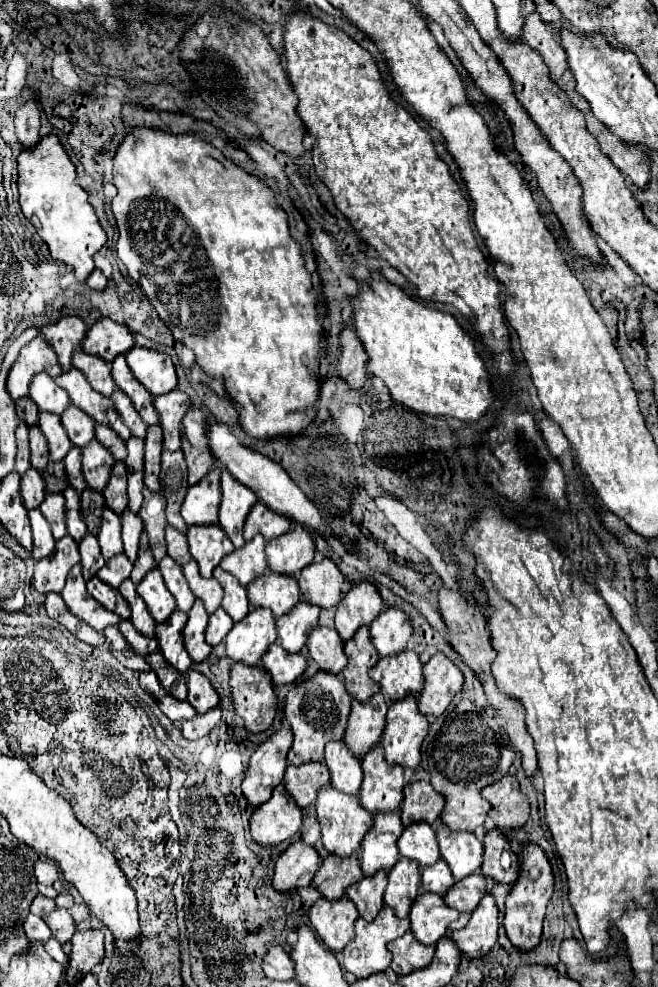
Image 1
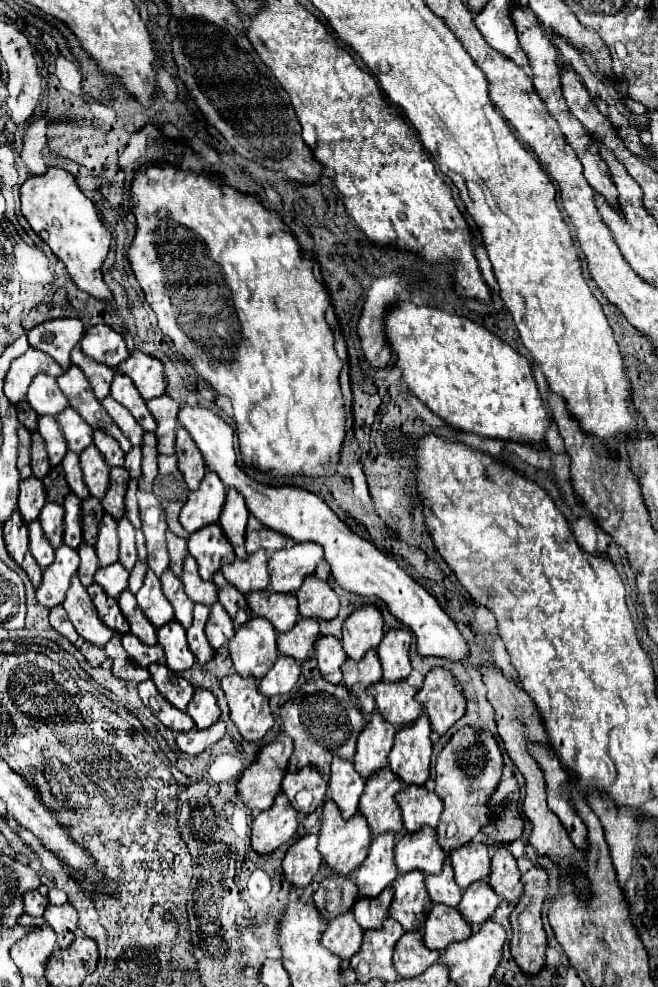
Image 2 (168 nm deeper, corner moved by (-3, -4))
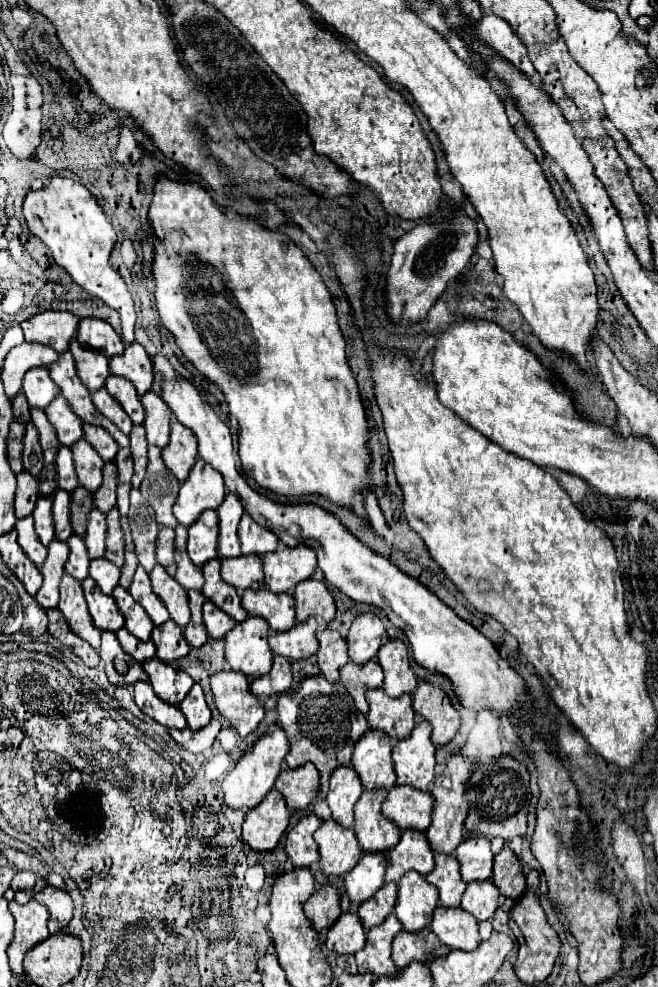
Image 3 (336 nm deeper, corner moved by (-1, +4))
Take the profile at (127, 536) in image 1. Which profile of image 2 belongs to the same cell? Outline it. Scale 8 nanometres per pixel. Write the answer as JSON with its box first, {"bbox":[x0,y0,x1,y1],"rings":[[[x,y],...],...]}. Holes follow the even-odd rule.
{"bbox":[119,517,137,571],"rings":[[[121,517],[119,521],[119,563],[131,571],[135,561],[137,561],[137,549],[135,549],[135,529],[133,525],[129,523],[127,517]]]}

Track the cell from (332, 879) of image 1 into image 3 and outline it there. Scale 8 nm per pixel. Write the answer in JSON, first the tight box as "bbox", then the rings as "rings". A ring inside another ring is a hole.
{"bbox":[305,885,341,931],"rings":[[[323,885],[305,903],[305,915],[317,931],[331,927],[341,915],[341,893],[335,885]]]}

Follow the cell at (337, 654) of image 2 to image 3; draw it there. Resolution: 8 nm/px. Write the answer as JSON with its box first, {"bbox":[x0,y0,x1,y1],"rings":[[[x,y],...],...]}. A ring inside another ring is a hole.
{"bbox":[317,629,349,683],"rings":[[[331,629],[317,633],[319,651],[317,651],[317,663],[323,673],[323,677],[331,683],[339,681],[339,669],[349,661],[347,657],[347,641]]]}

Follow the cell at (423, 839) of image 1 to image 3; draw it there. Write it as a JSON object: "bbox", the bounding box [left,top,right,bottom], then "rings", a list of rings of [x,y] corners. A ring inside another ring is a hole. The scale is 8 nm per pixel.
{"bbox":[385,829,435,881],"rings":[[[407,829],[401,833],[399,843],[389,851],[385,881],[399,881],[407,871],[427,875],[435,867],[431,845],[423,831]]]}

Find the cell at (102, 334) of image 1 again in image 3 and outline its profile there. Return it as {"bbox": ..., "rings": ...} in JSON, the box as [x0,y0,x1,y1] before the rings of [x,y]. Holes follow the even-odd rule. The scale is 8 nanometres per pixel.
{"bbox":[77,319,125,357],"rings":[[[81,319],[79,331],[77,331],[77,341],[83,347],[89,347],[89,349],[103,353],[105,357],[119,355],[125,349],[121,337],[103,319]]]}

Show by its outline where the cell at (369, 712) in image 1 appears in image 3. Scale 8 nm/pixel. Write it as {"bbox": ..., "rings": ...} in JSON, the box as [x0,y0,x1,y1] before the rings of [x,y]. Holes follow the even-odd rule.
{"bbox":[353,729,395,789],"rings":[[[369,729],[355,743],[353,769],[359,773],[365,789],[395,785],[395,771],[391,763],[391,737],[379,729]]]}

